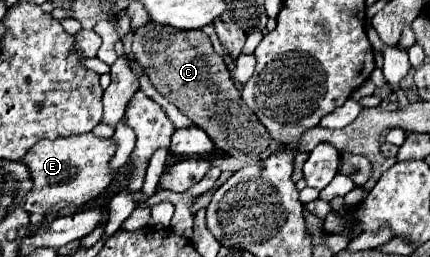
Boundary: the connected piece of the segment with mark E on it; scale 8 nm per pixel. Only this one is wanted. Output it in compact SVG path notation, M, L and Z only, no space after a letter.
M84 133L78 137L58 137L54 141L38 141L24 157L22 163L28 165L34 179L34 189L26 197L24 209L28 213L50 213L64 207L78 207L96 199L108 189L114 175L110 169L110 159L116 153L116 141L102 139L94 133Z

